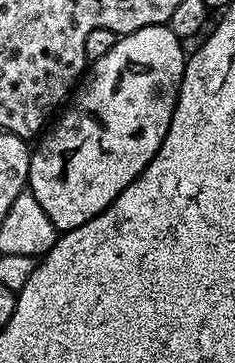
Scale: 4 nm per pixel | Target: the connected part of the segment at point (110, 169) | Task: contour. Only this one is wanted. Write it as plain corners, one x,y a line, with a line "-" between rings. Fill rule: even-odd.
167,25
142,27
136,31
128,31
122,37
116,38
113,49
109,49
109,53
105,53
105,57
94,60
93,67
95,67
95,72
93,72
91,76
88,74
86,76
86,79
88,78
87,84
85,84
83,88
80,86
78,90
74,92
73,98
70,100
70,103
72,102
71,108
69,108
69,103
66,110
58,116
58,119
60,118
59,124
57,124
55,128
52,126
50,130
38,140
38,143
40,142
39,148
34,148
34,150
31,151
31,164
29,165
29,173
27,174
27,187
29,188
29,193
33,197
37,197
37,202
40,203
41,209
45,209
46,215
49,216
49,221
53,221
56,232
62,233
65,231
72,231
81,225
85,225
93,217
97,217
140,175
140,173
142,173
143,170
145,170
149,165
149,161
157,154
159,146
163,144
165,133
171,124
175,102
179,96
179,86
183,80
183,65
185,62
185,51
183,55
183,47
184,44
173,34
170,26

